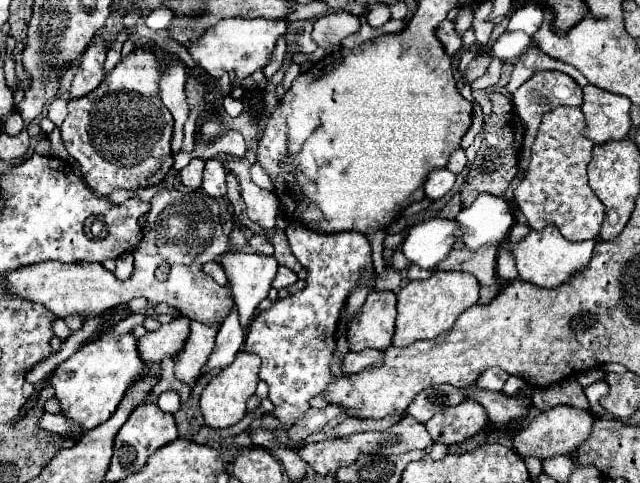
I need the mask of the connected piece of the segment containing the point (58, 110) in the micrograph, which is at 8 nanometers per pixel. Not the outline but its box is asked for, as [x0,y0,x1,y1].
[48,97,68,129]

